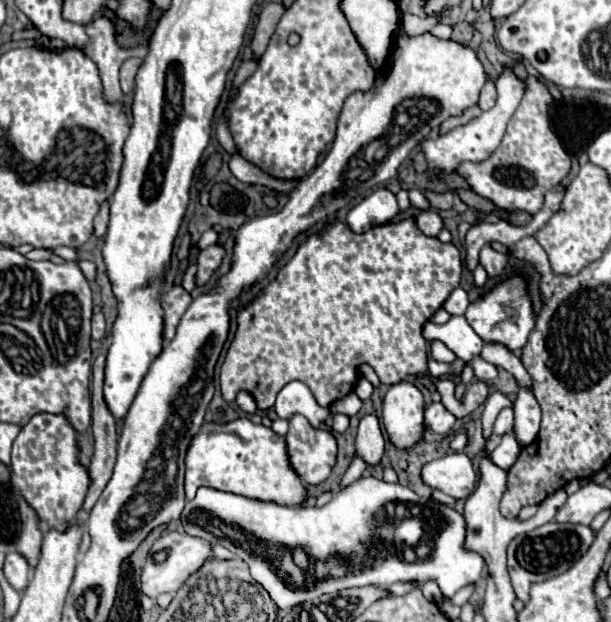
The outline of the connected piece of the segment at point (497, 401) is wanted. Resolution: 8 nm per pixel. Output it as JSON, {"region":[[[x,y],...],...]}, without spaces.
{"region":[[[494,392],[488,396],[486,400],[486,406],[484,406],[484,412],[482,412],[482,436],[484,440],[488,442],[490,440],[490,434],[492,434],[492,428],[494,428],[494,420],[496,420],[496,414],[506,408],[506,406],[512,406],[512,402],[500,394],[500,392]]]}

